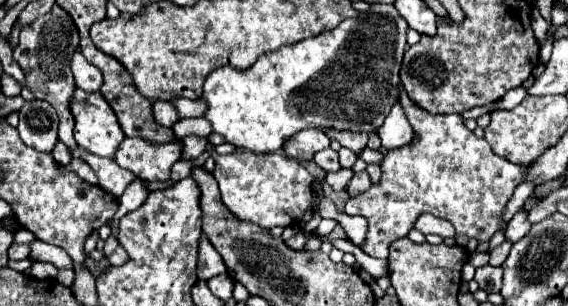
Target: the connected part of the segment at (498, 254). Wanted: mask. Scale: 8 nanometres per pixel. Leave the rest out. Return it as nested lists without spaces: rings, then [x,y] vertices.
[[[503,241],[499,247],[495,247],[495,249],[491,251],[491,261],[489,261],[489,265],[493,265],[493,267],[501,267],[501,263],[503,263],[503,261],[507,259],[507,255],[509,255],[511,245],[513,245],[513,243]]]

